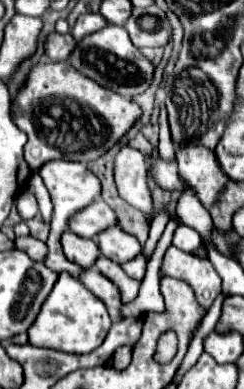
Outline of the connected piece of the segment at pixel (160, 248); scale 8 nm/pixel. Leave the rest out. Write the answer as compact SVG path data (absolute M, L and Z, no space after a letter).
M170 220L158 241L155 251L147 264L145 279L141 283L139 295L134 301L122 305L120 309L121 317L139 317L147 311L155 311L155 313L165 313L165 301L159 289L159 271L163 260L163 255L167 248L171 245L172 237L179 222Z

